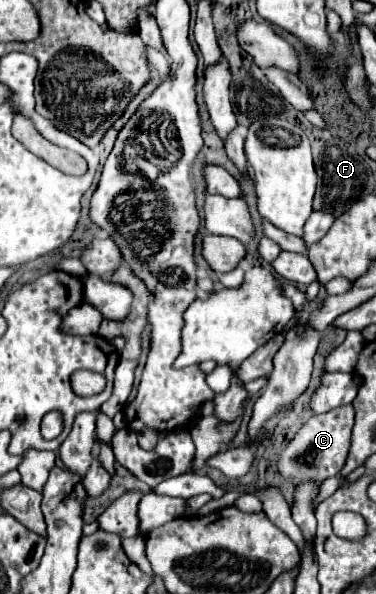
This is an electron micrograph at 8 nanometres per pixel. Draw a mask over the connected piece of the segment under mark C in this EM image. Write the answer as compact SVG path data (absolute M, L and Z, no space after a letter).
M344 405L338 409L332 409L330 413L322 413L312 417L288 443L284 453L280 455L278 469L284 477L294 479L294 485L306 479L324 481L328 477L334 477L344 467L348 449L350 449L350 433L354 425L354 405Z

